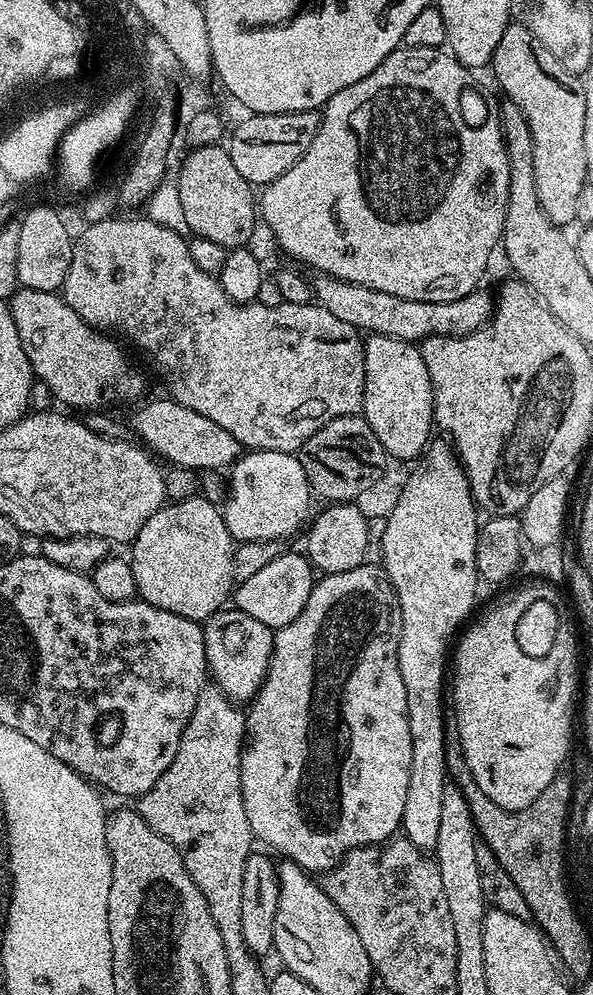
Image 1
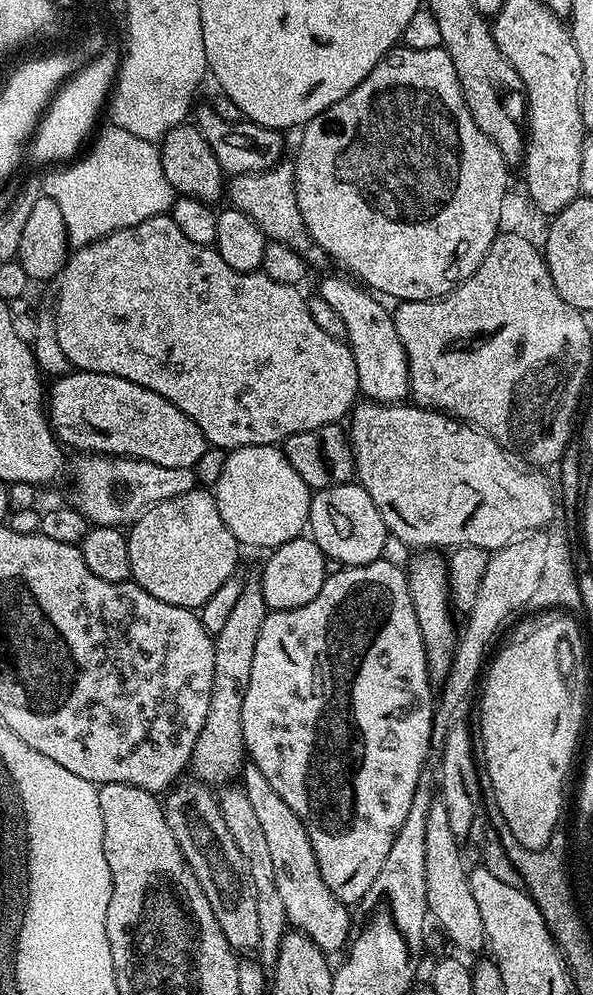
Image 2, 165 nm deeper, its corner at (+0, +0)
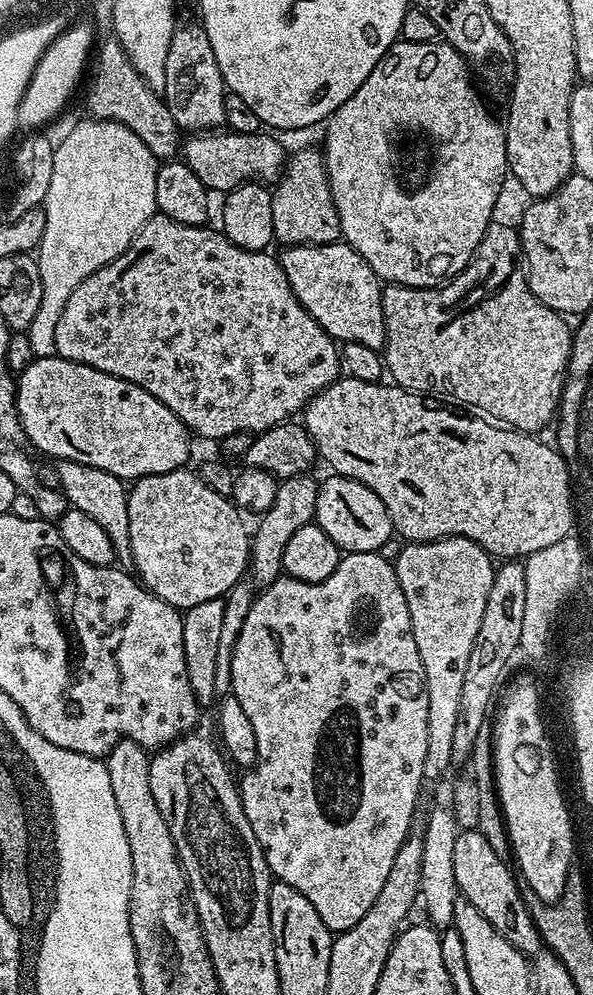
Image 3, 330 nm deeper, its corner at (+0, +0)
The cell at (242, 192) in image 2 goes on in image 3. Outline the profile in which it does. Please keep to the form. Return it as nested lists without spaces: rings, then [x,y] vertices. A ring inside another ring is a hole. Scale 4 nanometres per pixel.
[[[205,130],[189,135],[183,141],[182,160],[190,166],[190,170],[194,170],[194,174],[198,174],[205,188],[213,193],[227,194],[243,184],[272,182],[281,175],[286,151],[272,136],[275,135],[264,130],[254,133]]]

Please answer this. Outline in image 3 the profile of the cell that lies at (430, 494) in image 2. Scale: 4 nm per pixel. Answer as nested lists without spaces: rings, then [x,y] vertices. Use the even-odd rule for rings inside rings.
[[[349,375],[335,380],[328,388],[323,388],[305,406],[302,423],[316,444],[319,459],[325,460],[332,467],[329,469],[335,475],[362,482],[367,488],[374,490],[374,494],[378,494],[378,498],[382,498],[382,506],[386,506],[386,510],[390,514],[395,535],[397,537],[405,536],[403,538],[405,541],[425,544],[431,540],[445,540],[448,536],[465,536],[478,546],[485,548],[488,555],[493,558],[499,558],[499,556],[504,556],[500,558],[527,558],[530,554],[534,554],[534,550],[542,550],[554,542],[562,542],[562,538],[566,538],[573,531],[574,489],[570,483],[568,465],[551,443],[548,445],[540,441],[539,435],[503,427],[479,414],[469,414],[467,411],[445,406],[438,400],[419,396],[416,392],[397,388],[391,382],[362,382]]]

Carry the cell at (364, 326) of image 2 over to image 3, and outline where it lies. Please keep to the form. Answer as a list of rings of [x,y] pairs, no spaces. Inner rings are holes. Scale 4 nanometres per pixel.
[[[343,242],[334,244],[294,244],[283,249],[278,259],[286,278],[290,282],[290,290],[298,298],[298,302],[312,315],[314,322],[322,326],[337,341],[349,344],[362,342],[362,346],[383,349],[386,342],[386,322],[382,314],[382,281],[370,270],[366,258],[358,254],[352,247]]]

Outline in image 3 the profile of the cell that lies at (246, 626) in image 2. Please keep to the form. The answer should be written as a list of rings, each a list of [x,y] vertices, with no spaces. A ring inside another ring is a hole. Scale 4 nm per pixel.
[[[312,474],[286,478],[277,483],[273,504],[257,519],[260,521],[257,522],[256,528],[254,524],[254,531],[250,536],[248,566],[250,577],[257,586],[273,584],[282,575],[282,554],[286,554],[290,537],[296,531],[302,530],[302,526],[313,523],[316,519],[319,489],[317,477],[312,477]]]

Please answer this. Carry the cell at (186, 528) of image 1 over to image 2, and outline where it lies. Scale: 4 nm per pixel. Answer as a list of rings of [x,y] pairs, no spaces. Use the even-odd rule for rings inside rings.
[[[197,490],[178,494],[166,502],[158,502],[153,508],[146,509],[136,523],[127,529],[130,546],[130,570],[132,580],[146,589],[154,598],[170,602],[170,606],[182,606],[198,610],[226,582],[226,578],[237,575],[236,563],[240,560],[241,545],[227,528],[216,505],[216,497],[211,491]]]

